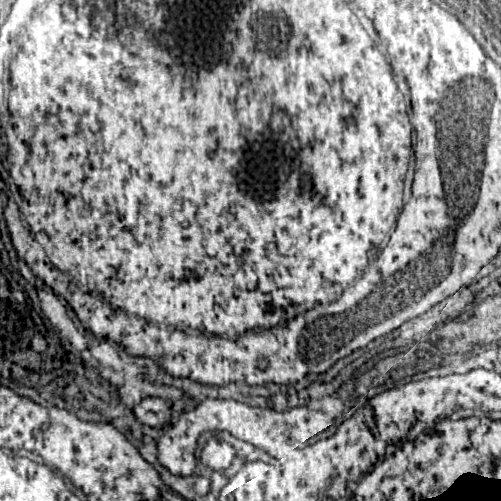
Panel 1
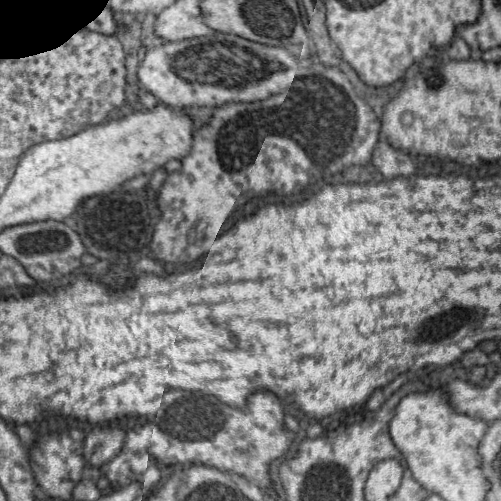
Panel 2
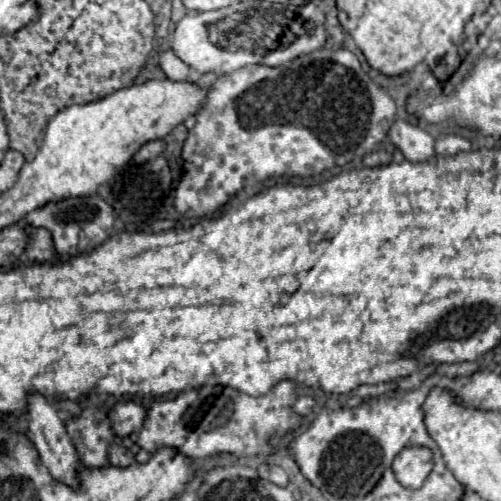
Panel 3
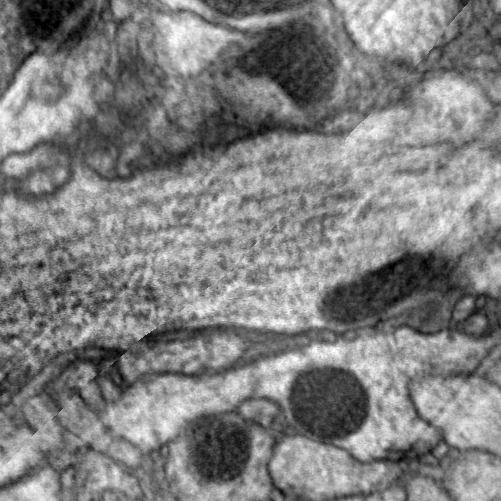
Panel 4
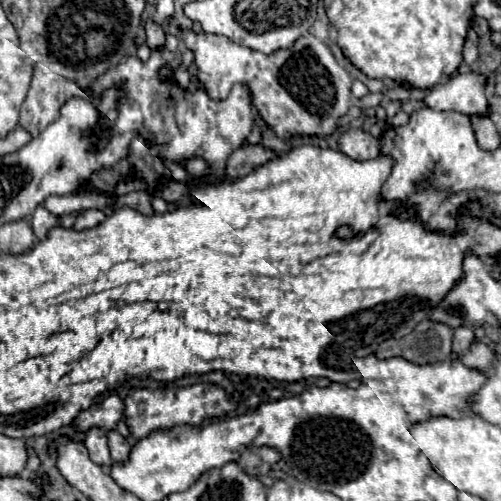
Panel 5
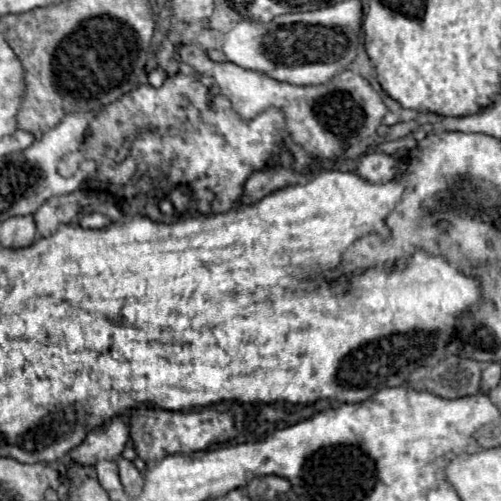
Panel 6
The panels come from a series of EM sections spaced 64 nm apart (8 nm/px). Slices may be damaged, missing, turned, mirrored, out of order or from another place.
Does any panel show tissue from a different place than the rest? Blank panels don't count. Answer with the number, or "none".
1

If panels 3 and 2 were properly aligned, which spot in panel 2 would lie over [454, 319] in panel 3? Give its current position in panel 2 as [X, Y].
[427, 327]

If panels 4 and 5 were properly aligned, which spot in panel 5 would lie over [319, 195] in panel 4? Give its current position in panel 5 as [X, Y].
[325, 237]

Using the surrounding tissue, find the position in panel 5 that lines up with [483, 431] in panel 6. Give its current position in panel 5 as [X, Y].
[458, 400]

